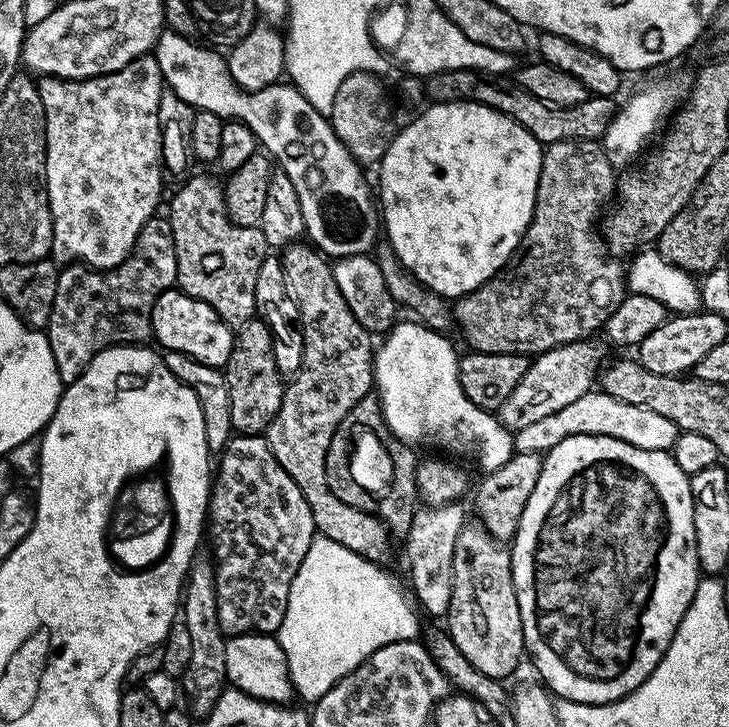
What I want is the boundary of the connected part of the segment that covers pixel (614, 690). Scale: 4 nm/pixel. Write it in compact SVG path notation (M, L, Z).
M571 436L550 449L543 462L542 474L538 474L538 486L534 486L534 494L530 494L526 510L522 510L522 522L510 544L512 581L518 598L518 610L522 614L526 652L536 663L541 676L539 679L549 693L579 704L611 704L632 693L652 673L654 666L658 666L702 579L694 534L692 481L668 452L642 450L609 436Z

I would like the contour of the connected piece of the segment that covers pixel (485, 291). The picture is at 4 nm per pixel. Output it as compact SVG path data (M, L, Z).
M563 140L562 142L554 142L544 148L542 170L540 171L538 190L536 191L534 214L530 218L530 226L524 231L522 238L518 242L515 258L509 260L489 280L482 282L482 286L478 286L473 292L468 292L465 296L459 297L451 305L455 327L457 329L460 327L460 332L464 335L464 340L468 343L467 347L471 351L489 352L490 354L518 354L519 356L531 357L533 354L549 352L550 349L557 348L563 344L572 344L575 340L583 340L591 337L603 329L605 322L608 321L609 312L612 311L614 305L623 302L626 295L625 265L617 262L609 255L609 250L606 247L605 241L602 239L601 233L598 231L597 224L597 221L602 216L602 209L600 210L600 207L603 204L606 204L605 206L611 205L614 197L617 195L617 179L617 169L610 162L610 158L606 158L603 143L594 140Z

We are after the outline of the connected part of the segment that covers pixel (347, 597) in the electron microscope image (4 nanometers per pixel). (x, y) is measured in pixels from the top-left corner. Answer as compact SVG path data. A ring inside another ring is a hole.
M319 534L312 537L310 550L306 550L306 558L302 558L298 574L294 574L290 598L286 602L286 614L282 618L278 633L297 697L301 696L309 702L318 701L346 674L353 672L363 660L368 660L374 650L390 642L414 640L421 635L420 620L416 617L417 609L413 601L406 592L404 597L399 582L380 568L383 567L379 563L354 554L354 550L346 550L346 546L338 546L338 542L330 538Z

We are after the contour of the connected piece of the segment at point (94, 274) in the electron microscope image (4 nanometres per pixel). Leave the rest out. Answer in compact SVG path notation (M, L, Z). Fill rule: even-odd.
M160 214L144 223L132 253L117 268L90 270L87 264L79 262L61 267L46 329L61 385L76 381L102 350L120 344L147 345L153 339L154 302L176 284L177 270L174 230Z

